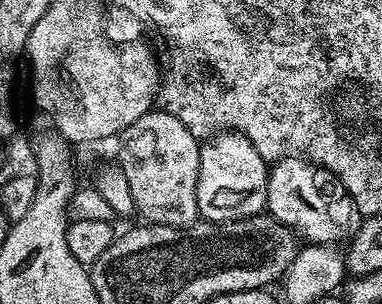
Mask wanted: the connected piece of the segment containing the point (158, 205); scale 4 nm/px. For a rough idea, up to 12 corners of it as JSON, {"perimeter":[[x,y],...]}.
{"perimeter":[[159,108],[122,135],[135,213],[197,221],[197,135]]}

